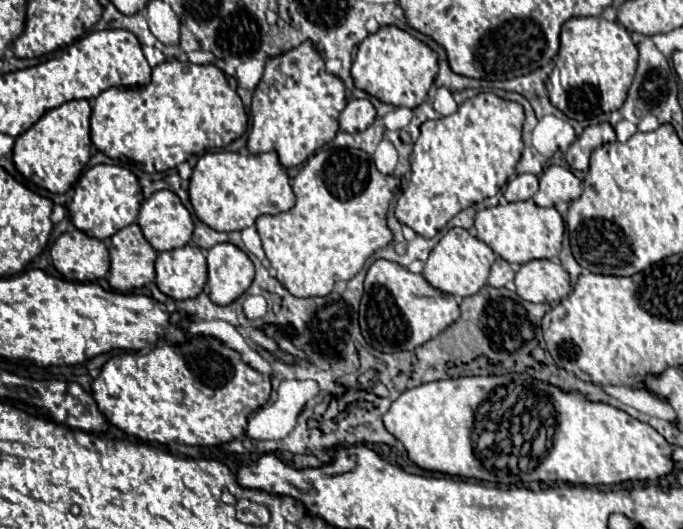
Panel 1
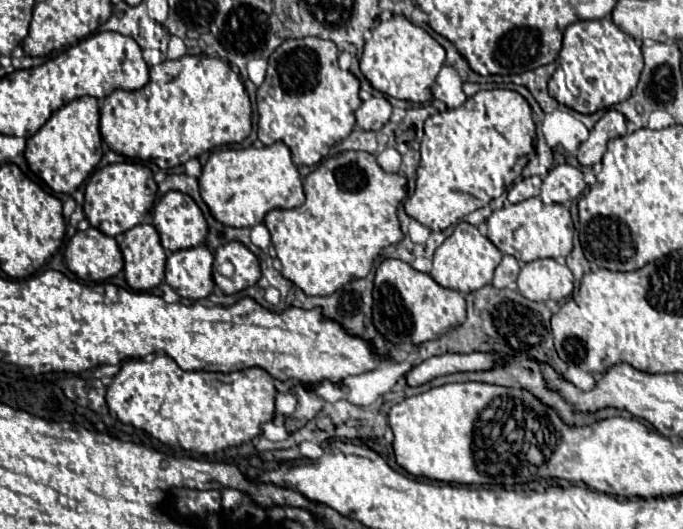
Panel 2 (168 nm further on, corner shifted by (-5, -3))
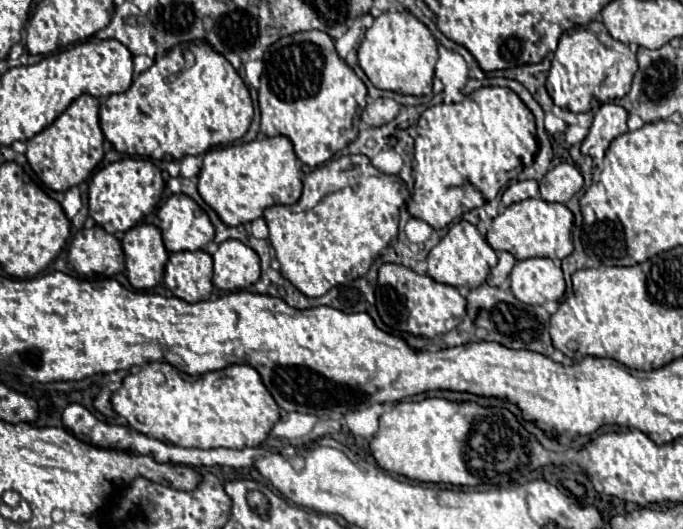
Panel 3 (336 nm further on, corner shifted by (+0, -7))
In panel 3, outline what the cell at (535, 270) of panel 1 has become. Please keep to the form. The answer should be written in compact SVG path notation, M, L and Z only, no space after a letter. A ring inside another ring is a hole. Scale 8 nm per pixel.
M546 257L518 261L510 273L510 283L514 297L526 305L560 301L566 289L560 265Z

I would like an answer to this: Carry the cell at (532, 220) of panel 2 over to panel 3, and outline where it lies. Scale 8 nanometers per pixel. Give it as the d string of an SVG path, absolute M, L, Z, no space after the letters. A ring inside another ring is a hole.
M526 199L506 207L504 213L492 219L492 225L486 233L488 245L500 253L512 253L518 261L530 257L548 257L548 259L564 259L572 253L572 223L574 215L562 203L548 203L542 199Z

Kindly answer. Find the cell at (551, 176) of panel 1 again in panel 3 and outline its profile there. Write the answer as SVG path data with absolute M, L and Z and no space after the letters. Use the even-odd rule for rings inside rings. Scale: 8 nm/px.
M560 163L554 169L550 169L540 181L540 195L544 201L568 203L568 199L576 195L582 189L582 185L584 185L584 179L578 167Z

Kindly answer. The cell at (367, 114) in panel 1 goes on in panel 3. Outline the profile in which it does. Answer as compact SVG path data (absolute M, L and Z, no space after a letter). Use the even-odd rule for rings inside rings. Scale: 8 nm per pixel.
M374 99L362 111L362 121L370 127L380 127L390 123L398 115L398 109L400 105L394 99Z

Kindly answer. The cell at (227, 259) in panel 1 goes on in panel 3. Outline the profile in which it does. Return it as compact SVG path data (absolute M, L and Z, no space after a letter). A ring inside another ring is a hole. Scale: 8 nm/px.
M228 239L218 245L214 259L212 283L222 291L248 289L260 279L260 259L256 251L236 239Z

